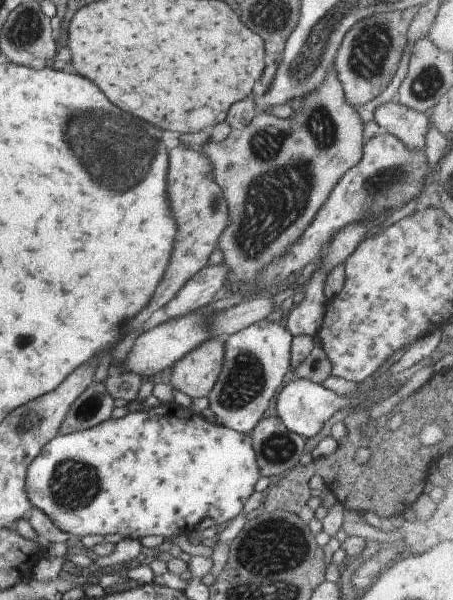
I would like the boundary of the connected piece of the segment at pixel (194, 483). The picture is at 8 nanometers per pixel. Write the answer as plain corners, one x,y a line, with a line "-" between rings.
174,402
160,404
159,407
156,407
154,409
146,409
146,411
134,411
134,413
128,413
127,415
124,415
124,417
122,418
109,418
107,421
104,421
99,425
90,427
89,429
83,431
78,431
70,434
58,434
51,441
48,441
48,443
46,443
46,445
44,445
42,449
40,449
40,453
38,453
38,456
34,457
34,461
32,461
30,465
28,465
28,469
26,469
26,481
24,481
24,491
26,491
26,497
28,497
28,501
32,503
33,508
37,508
39,511
42,511
42,513
44,513
48,517
48,519
52,521
52,524
57,529
60,529
61,531
68,533
70,536
74,535
80,538
86,535
105,536
110,534
118,534
121,538
131,538
137,540
140,540
141,537
152,535
161,536
163,538
175,538
178,535
191,533
192,529
194,529
194,527
196,527
196,525
198,525
198,523
200,523
202,520
206,519
206,517
208,517
208,519
212,519
214,523
218,523
218,525
221,525
226,523
226,521
232,520
239,513
241,513
242,508
244,507
244,503
246,503
247,499
254,492
254,484
256,483
258,478
261,477
260,469
256,467
256,457
254,451
252,450
250,439
251,437
248,434
237,433
236,431
229,429
228,427
223,427
222,425
217,425
209,421
206,421
199,413
195,412
194,410
191,410
190,408
179,406

